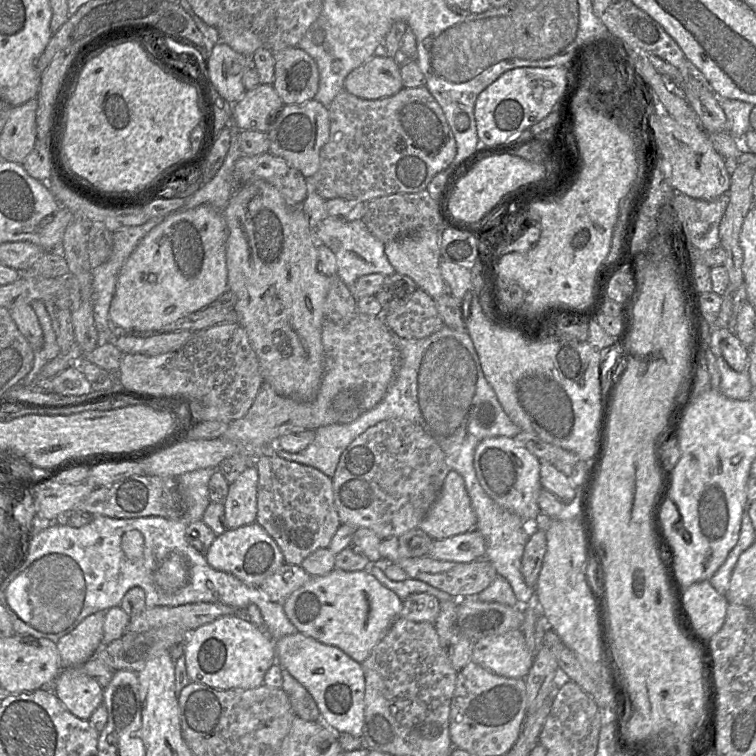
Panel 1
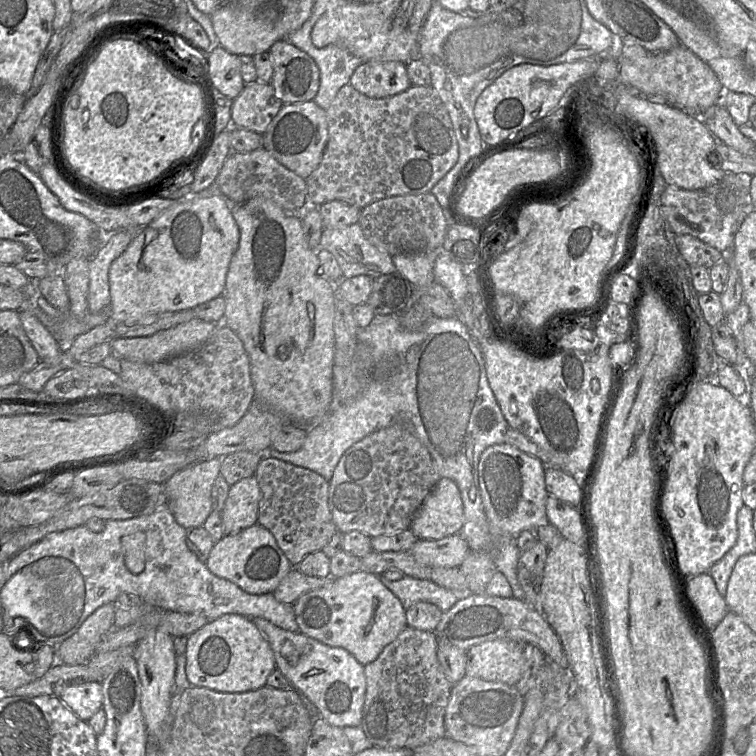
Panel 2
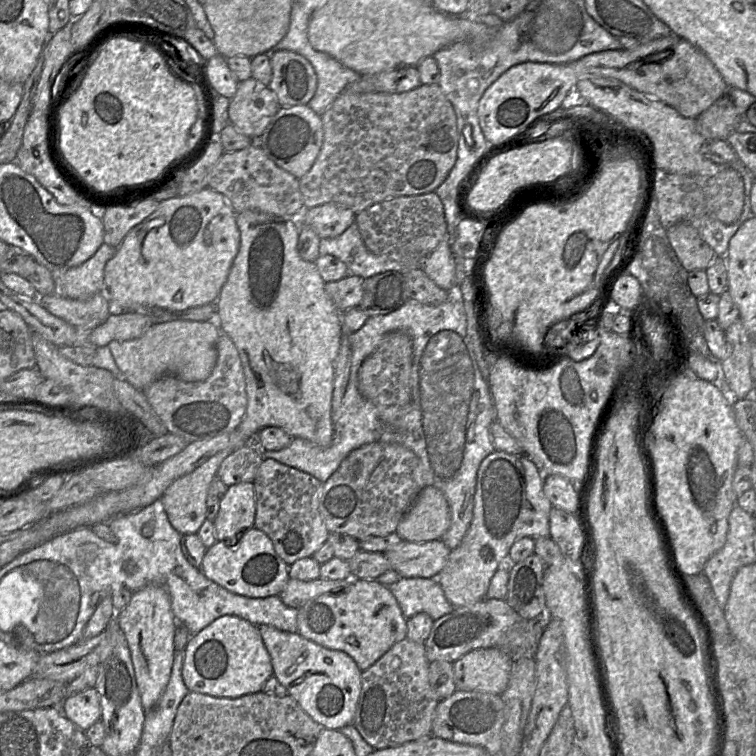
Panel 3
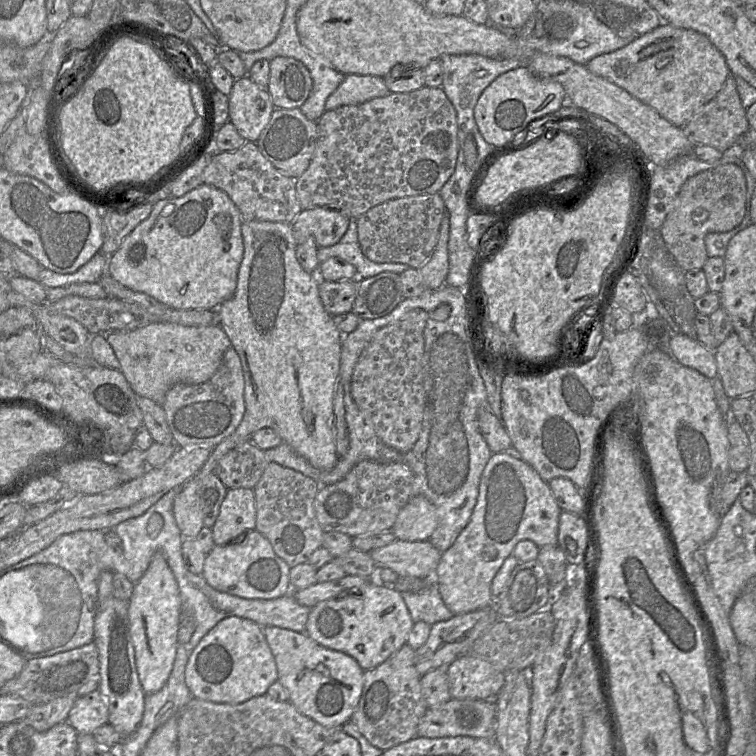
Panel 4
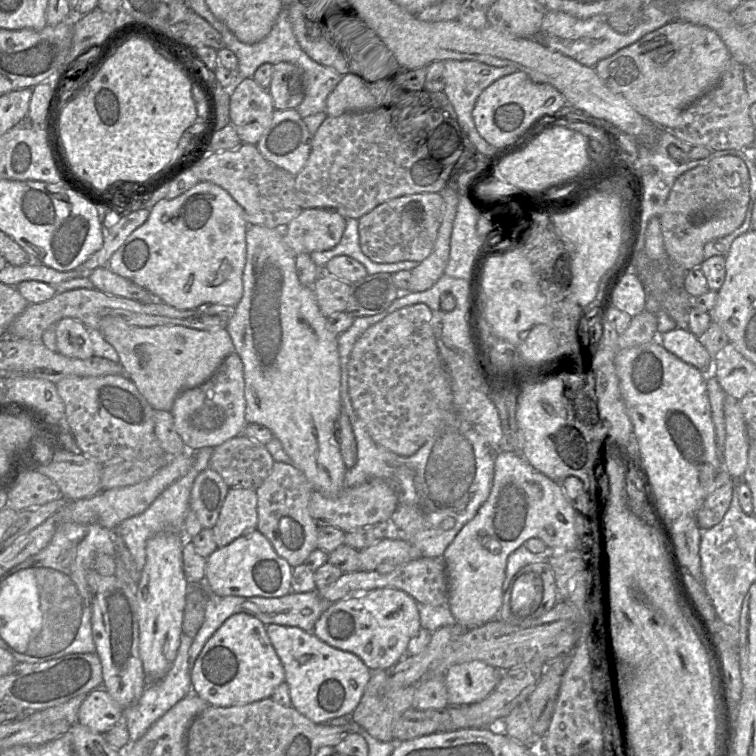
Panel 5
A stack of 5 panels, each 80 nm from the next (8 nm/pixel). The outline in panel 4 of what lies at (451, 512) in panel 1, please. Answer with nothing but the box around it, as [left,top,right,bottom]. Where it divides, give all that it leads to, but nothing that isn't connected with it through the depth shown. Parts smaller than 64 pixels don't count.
[390,495,437,541]

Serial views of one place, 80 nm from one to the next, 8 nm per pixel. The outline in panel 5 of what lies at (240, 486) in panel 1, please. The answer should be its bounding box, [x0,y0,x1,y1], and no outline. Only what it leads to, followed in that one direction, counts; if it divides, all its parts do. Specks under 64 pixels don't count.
[211,488,257,548]

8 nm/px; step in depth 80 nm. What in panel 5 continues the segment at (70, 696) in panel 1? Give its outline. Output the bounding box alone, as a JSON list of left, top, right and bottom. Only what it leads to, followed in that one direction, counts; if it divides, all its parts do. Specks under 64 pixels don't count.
[77,688,123,733]

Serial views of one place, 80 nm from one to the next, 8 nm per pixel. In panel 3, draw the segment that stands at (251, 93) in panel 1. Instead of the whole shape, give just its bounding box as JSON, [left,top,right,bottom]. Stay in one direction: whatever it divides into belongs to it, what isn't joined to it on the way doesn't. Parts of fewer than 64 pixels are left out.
[228,78,280,143]

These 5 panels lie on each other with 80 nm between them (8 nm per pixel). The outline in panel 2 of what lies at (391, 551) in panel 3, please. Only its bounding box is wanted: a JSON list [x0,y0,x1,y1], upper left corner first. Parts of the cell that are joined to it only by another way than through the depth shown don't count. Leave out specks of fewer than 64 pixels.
[410,534,470,568]

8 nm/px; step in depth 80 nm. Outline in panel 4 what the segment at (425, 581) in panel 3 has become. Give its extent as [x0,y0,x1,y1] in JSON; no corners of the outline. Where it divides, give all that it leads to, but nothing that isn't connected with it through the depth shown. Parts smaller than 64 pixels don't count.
[400,573,454,625]

